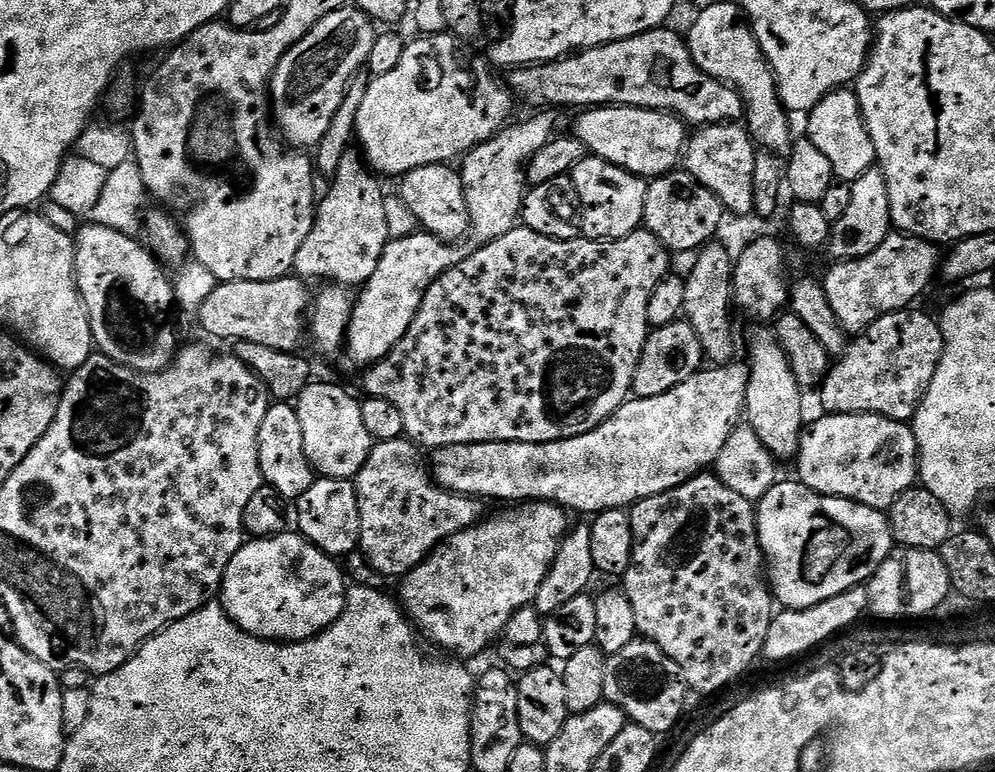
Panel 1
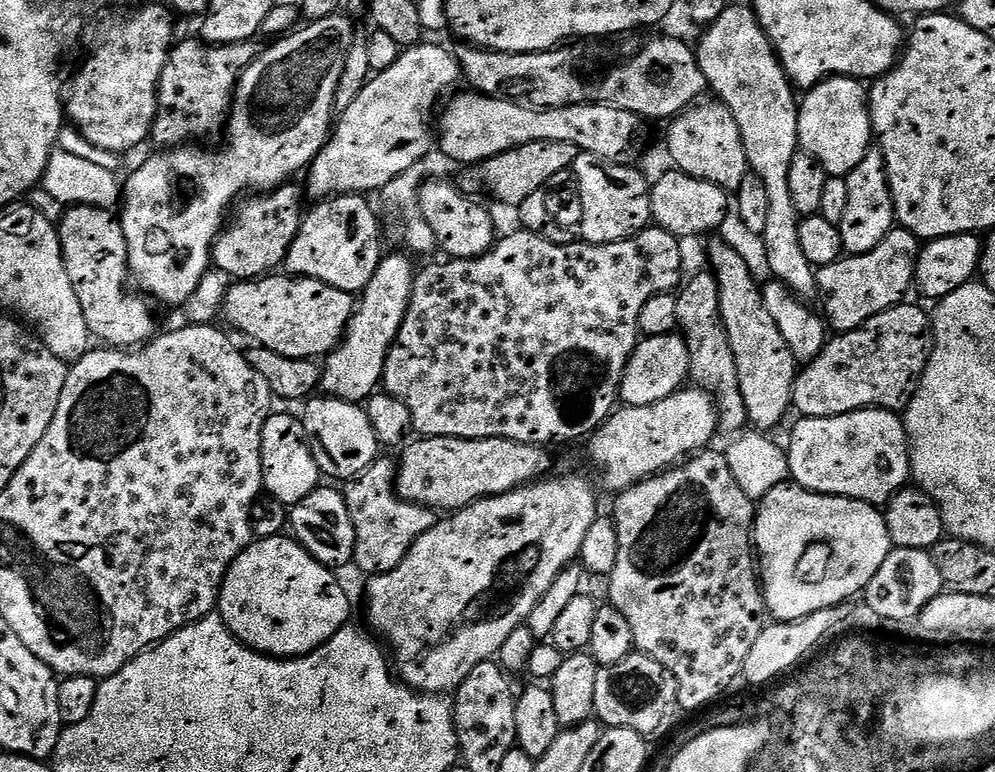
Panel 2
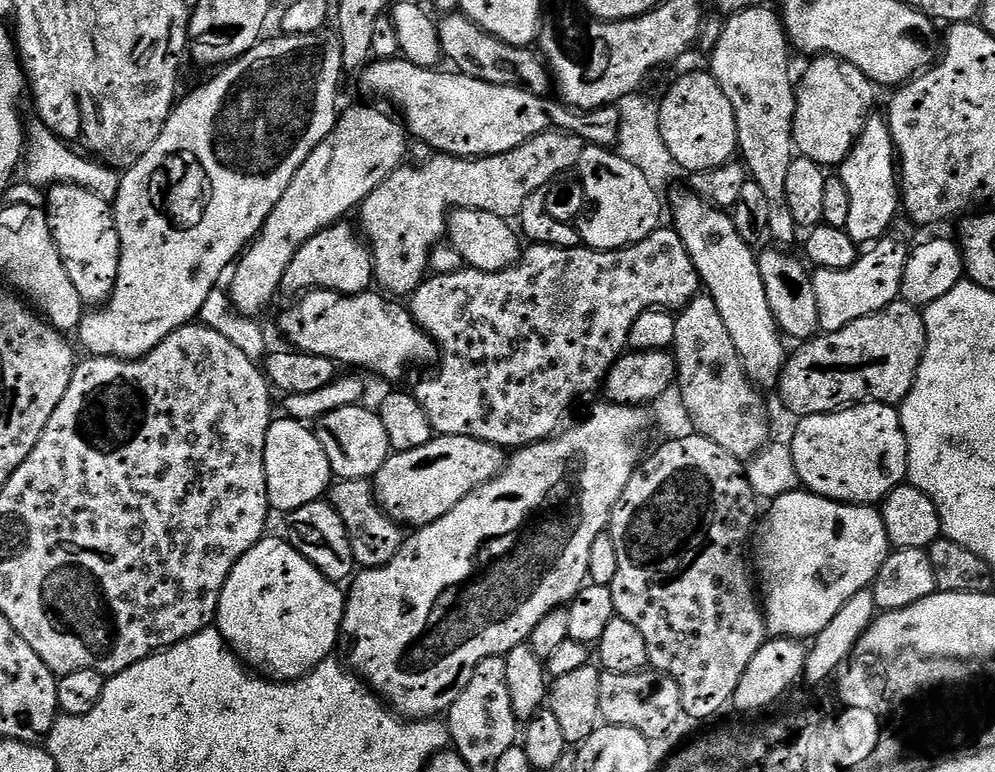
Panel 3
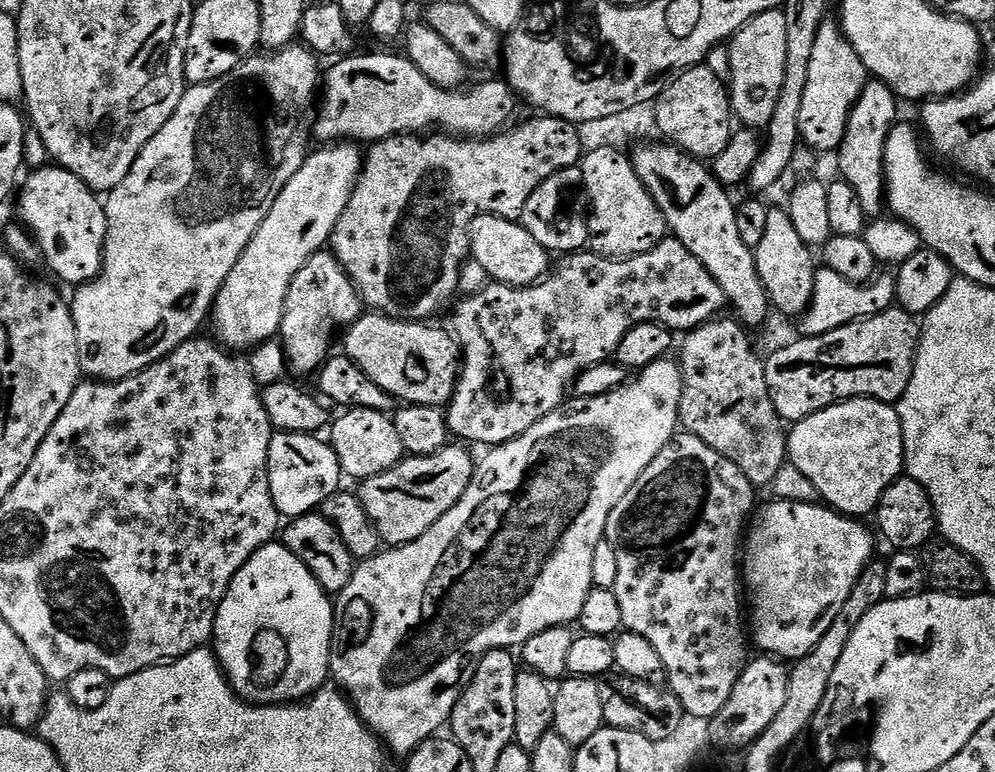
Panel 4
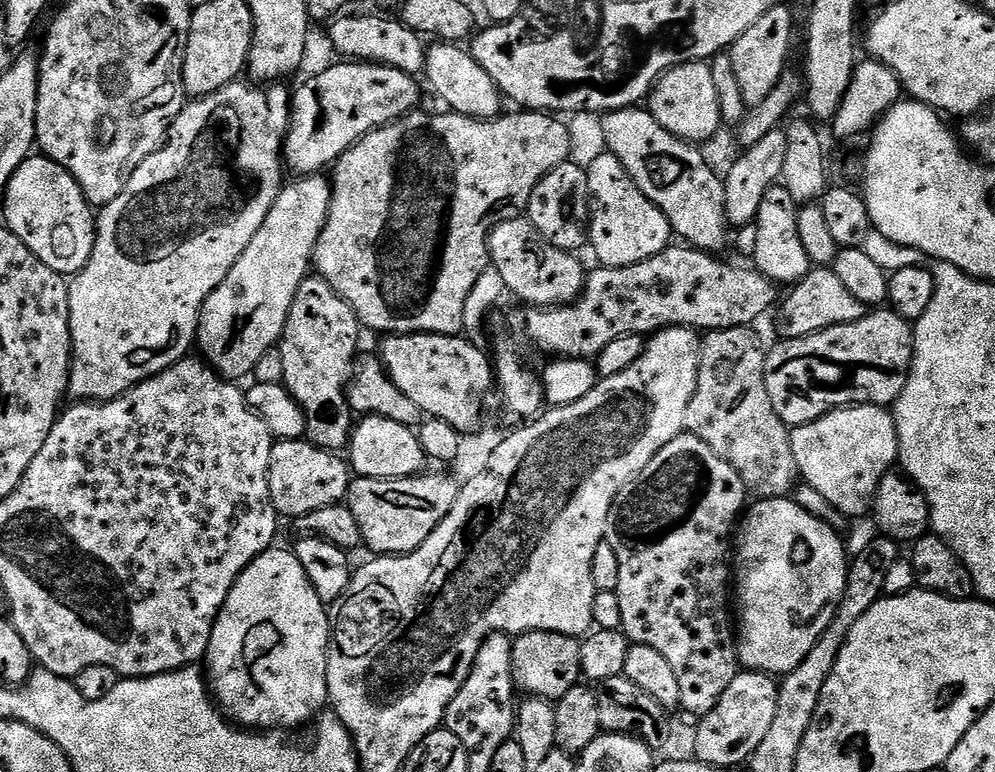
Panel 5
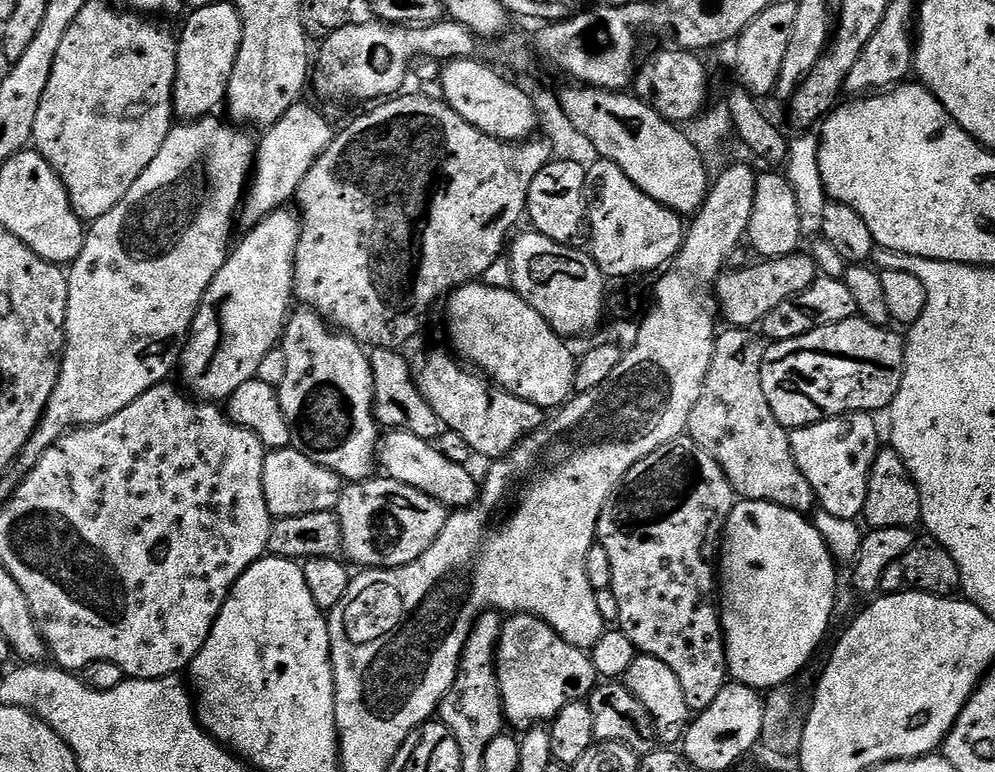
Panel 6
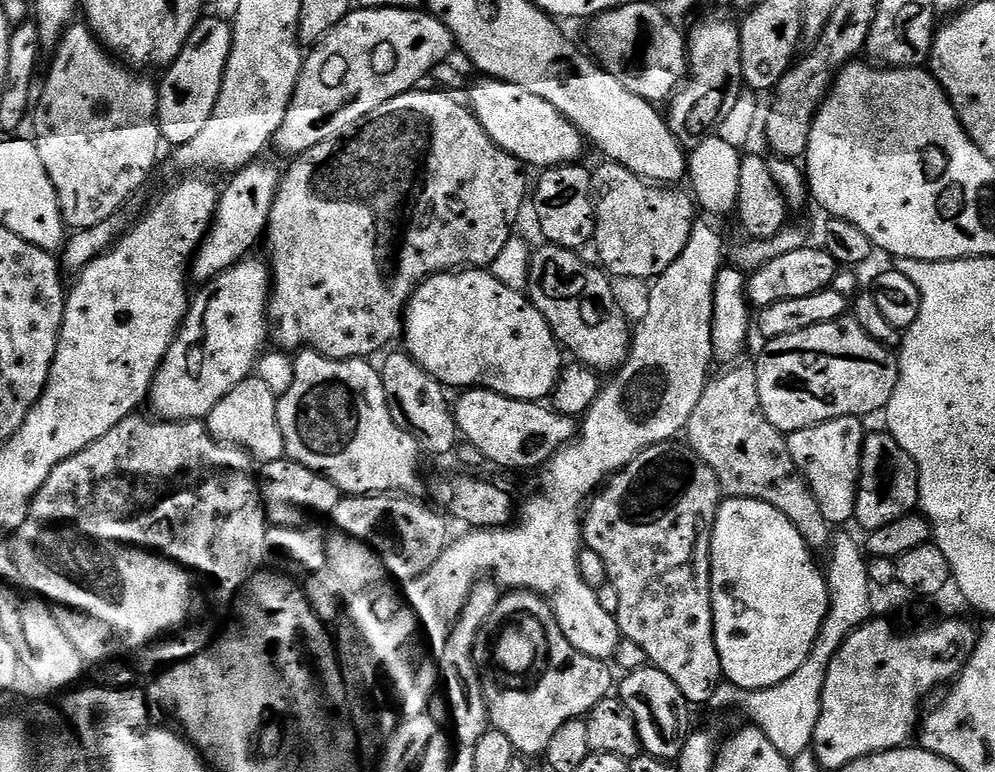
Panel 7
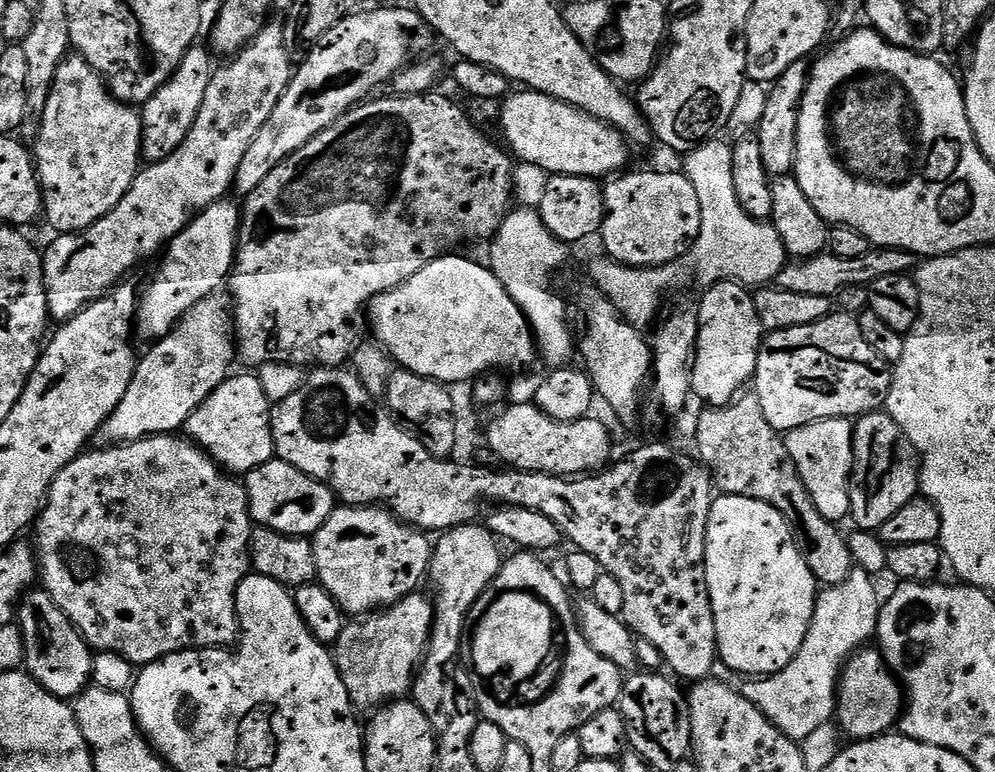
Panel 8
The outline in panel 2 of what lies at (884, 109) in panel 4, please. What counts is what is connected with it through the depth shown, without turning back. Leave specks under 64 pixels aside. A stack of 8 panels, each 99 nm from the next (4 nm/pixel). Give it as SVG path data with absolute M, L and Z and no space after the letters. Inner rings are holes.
M870 150L854 170L846 177L850 186L850 202L846 206L846 215L840 223L840 233L847 255L857 256L874 250L890 234L896 224L896 211L888 185L888 171L884 156L878 150Z

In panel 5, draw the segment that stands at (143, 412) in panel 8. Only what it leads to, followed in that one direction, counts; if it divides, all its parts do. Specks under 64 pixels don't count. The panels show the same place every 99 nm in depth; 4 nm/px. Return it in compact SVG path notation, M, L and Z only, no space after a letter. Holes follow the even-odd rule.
M324 174L293 181L281 187L266 222L200 311L198 348L204 351L201 353L208 365L225 380L240 382L243 376L251 377L262 354L279 345L294 294L309 275L312 255L332 205L332 185Z

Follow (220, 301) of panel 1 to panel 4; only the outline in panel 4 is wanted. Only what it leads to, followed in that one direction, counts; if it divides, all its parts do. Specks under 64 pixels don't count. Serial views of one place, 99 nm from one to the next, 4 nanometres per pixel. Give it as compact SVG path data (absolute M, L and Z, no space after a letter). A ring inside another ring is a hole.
M372 310L348 325L343 333L342 352L398 402L444 408L452 401L456 383L460 381L462 357L451 331L434 325L418 320L395 320Z

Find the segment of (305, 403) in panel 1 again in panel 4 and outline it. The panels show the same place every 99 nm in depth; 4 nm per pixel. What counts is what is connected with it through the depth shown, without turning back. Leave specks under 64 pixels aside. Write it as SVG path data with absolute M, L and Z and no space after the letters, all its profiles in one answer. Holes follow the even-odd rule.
M350 408L339 413L341 416L331 421L330 443L340 463L340 471L345 477L353 476L356 482L369 480L372 476L390 470L405 459L402 438L396 429L396 421L387 412Z

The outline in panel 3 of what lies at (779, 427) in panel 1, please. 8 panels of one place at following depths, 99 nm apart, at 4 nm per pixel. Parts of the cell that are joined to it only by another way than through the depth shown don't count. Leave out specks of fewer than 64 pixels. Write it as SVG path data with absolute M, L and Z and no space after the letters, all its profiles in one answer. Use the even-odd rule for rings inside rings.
M691 190L673 194L672 220L698 270L703 291L714 298L714 306L718 306L718 314L722 314L722 322L726 322L726 328L730 330L734 350L738 350L746 374L757 388L775 389L790 352L784 349L785 337L766 299L760 261L753 245L742 242L738 230L734 230L731 215L725 209L703 200Z

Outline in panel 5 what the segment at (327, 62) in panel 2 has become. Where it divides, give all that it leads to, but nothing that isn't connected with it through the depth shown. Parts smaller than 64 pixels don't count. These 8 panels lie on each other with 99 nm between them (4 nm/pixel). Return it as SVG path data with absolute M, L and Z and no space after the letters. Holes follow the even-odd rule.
M233 82L222 90L209 96L192 98L168 129L168 138L126 182L122 194L114 198L114 202L103 205L96 216L96 237L94 250L90 254L90 262L71 277L68 285L70 294L70 334L72 335L72 369L68 372L68 396L76 402L103 402L113 400L126 394L143 380L158 375L162 370L174 366L193 351L197 343L196 329L200 326L200 311L209 294L224 281L226 274L242 258L246 246L258 234L262 222L266 222L266 214L274 206L280 189L286 180L286 161L284 158L284 139L288 136L288 129L292 119L292 97L289 89L284 89L283 83L276 82L271 86L257 86L255 83Z

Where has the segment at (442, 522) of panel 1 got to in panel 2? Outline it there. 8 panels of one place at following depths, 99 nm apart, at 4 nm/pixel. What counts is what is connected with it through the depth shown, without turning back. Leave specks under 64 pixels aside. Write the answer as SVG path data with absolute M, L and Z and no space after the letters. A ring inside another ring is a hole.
M381 455L366 470L343 485L350 520L354 522L354 564L365 572L365 577L381 576L398 566L402 558L416 542L436 525L438 516L435 511L421 504L404 500L396 490L397 461Z

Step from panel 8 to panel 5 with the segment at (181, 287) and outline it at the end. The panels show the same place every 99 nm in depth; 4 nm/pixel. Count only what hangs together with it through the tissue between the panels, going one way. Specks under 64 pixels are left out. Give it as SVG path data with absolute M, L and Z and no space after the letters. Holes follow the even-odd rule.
M340 62L317 76L312 76L297 92L291 93L292 119L288 129L288 136L284 139L284 158L289 173L297 177L314 176L331 169L336 159L350 146L354 146L368 132L386 126L398 118L408 115L417 107L420 100L420 88L417 77L402 70L391 68L386 64L371 62Z

